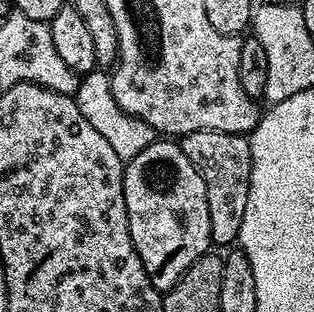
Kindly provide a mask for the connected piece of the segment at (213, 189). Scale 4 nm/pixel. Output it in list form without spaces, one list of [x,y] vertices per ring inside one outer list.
[[[200,130],[180,135],[179,145],[183,156],[195,164],[195,172],[203,176],[203,184],[207,186],[210,243],[214,247],[232,247],[241,236],[243,212],[247,212],[247,196],[251,188],[251,148],[248,137],[218,130]]]

